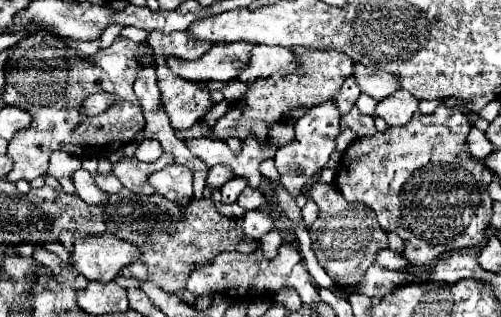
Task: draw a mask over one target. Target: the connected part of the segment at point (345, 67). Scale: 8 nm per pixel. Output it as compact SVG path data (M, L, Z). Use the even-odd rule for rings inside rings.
M296 47L292 51L298 63L296 73L292 75L274 73L272 77L256 79L254 83L248 83L248 93L240 101L230 103L228 113L220 117L212 127L214 139L226 141L230 137L246 139L248 135L256 135L256 141L266 143L270 127L274 123L280 123L296 107L312 107L332 99L340 91L340 85L352 75L352 59L346 57L344 53L336 53L336 49L316 51L316 49Z

